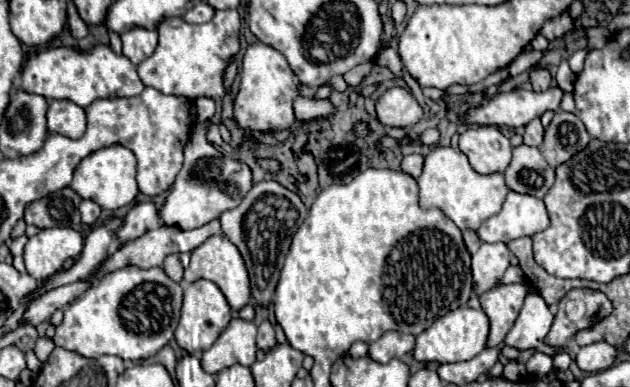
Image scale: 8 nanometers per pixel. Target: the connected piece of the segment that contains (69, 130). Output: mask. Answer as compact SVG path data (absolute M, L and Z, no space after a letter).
M52 100L48 106L48 130L68 138L80 138L86 130L84 108L70 100Z

